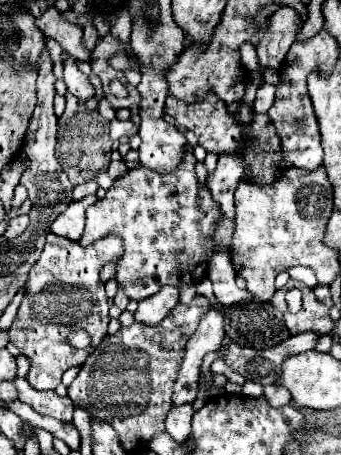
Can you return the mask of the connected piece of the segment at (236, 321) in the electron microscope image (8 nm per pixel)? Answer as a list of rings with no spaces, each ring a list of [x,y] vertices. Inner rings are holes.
[[[241,301],[227,307],[225,333],[237,345],[259,351],[271,349],[289,337],[281,311],[261,301]]]

